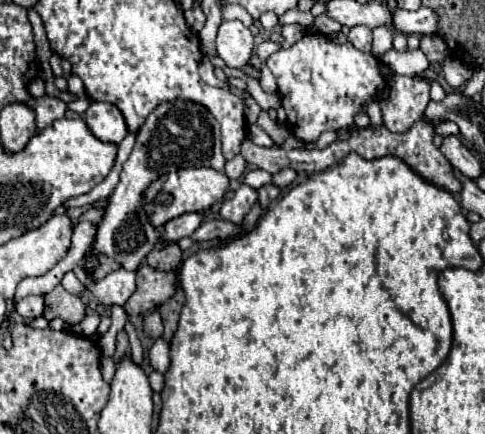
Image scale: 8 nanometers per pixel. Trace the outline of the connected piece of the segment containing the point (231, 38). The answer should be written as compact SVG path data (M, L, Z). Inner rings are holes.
M239 20L221 22L215 48L229 68L243 68L253 56L253 36Z

